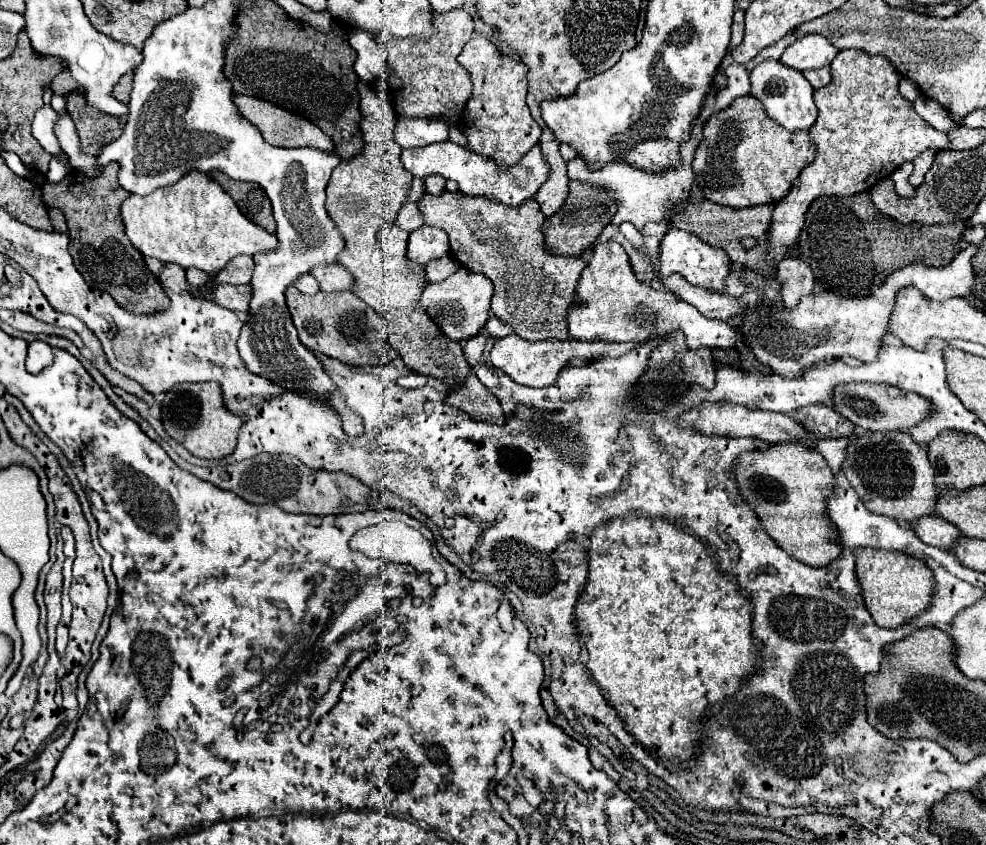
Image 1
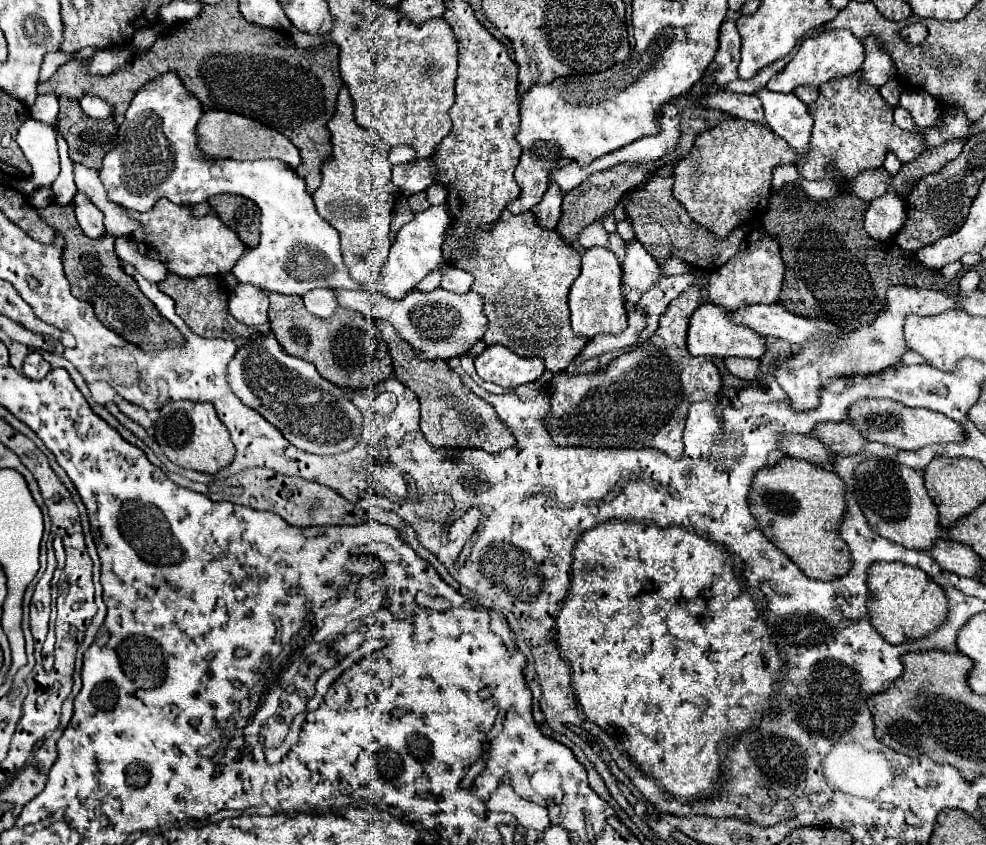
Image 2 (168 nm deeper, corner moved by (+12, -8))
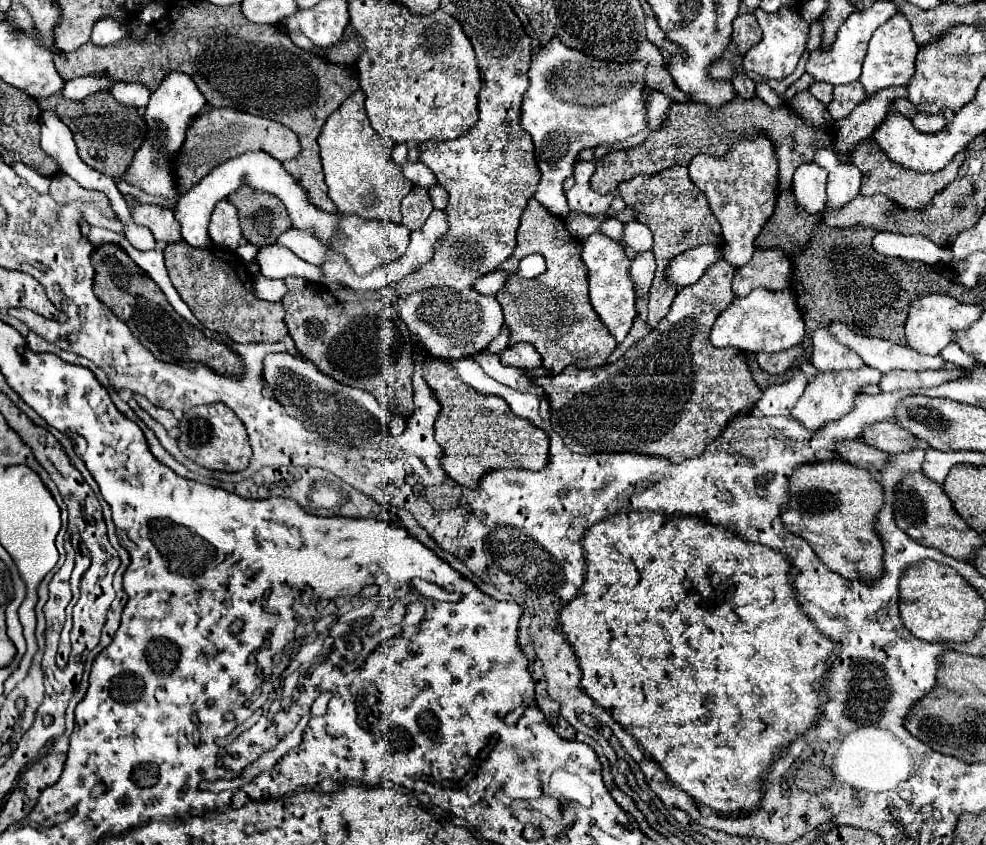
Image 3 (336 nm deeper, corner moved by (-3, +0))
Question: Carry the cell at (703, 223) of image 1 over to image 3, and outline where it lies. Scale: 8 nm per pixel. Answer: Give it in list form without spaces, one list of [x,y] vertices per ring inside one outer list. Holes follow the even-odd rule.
[[[673,166],[673,168],[661,170],[659,174],[653,174],[653,176],[639,174],[631,180],[621,182],[617,186],[617,190],[619,190],[619,196],[623,198],[623,202],[627,204],[627,208],[633,210],[635,218],[641,224],[645,224],[655,238],[653,254],[657,260],[657,272],[655,272],[655,280],[651,284],[649,308],[647,308],[649,310],[647,324],[655,326],[661,318],[667,316],[669,306],[679,290],[675,284],[669,284],[669,280],[665,280],[665,268],[667,268],[669,260],[673,260],[675,256],[679,256],[687,250],[693,250],[701,244],[721,246],[723,244],[721,228],[709,208],[705,194],[691,182],[685,166]]]

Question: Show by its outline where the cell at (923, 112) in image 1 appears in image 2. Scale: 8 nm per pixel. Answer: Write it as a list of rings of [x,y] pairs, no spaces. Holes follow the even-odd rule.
[[[902,106],[894,108],[894,124],[900,126],[902,130],[910,130],[910,132],[916,130],[916,122],[914,122],[912,114],[906,108],[902,108]]]

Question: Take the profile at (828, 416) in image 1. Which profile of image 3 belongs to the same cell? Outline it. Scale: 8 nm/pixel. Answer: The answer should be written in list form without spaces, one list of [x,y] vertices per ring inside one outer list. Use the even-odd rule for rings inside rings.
[[[897,422],[875,424],[875,428],[869,428],[863,434],[863,442],[879,450],[885,450],[887,454],[911,452],[917,448],[917,438],[909,430],[901,428]]]

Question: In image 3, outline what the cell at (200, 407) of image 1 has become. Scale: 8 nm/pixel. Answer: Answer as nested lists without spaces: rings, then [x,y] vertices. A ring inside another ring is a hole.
[[[225,404],[195,406],[187,410],[179,422],[179,428],[181,428],[179,448],[195,464],[221,472],[241,472],[249,466],[251,446],[245,426]]]

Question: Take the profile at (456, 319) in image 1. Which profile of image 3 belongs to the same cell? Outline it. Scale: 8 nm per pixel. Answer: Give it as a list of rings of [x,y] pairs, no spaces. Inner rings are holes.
[[[453,288],[417,292],[415,296],[403,296],[403,300],[397,298],[395,308],[425,350],[441,360],[459,360],[485,352],[503,326],[503,312],[495,296],[483,296],[473,288],[459,292]]]

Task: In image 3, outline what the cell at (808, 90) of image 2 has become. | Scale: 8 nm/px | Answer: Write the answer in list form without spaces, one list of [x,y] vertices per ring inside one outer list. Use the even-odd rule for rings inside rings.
[[[813,82],[809,92],[819,100],[823,102],[825,106],[833,100],[833,84],[827,84],[827,82]]]

